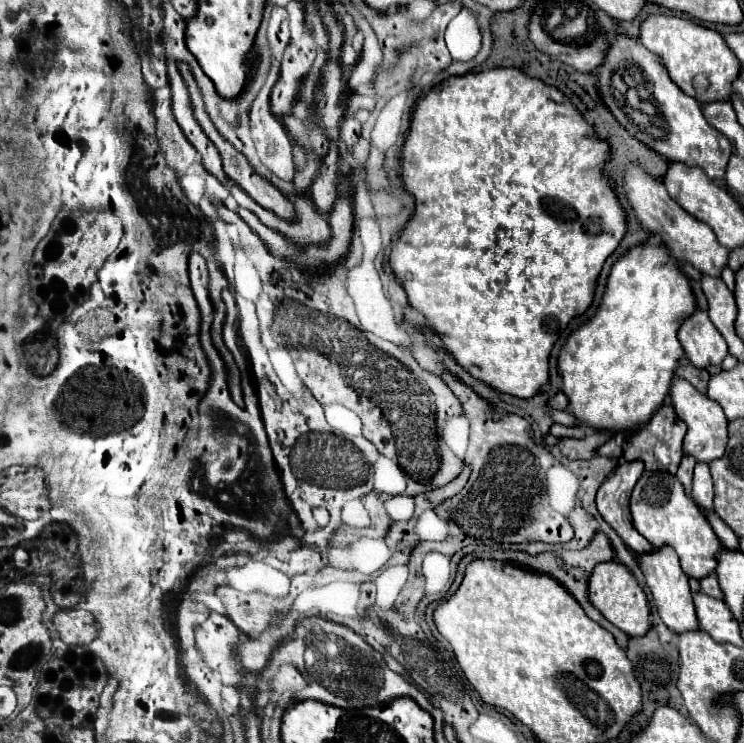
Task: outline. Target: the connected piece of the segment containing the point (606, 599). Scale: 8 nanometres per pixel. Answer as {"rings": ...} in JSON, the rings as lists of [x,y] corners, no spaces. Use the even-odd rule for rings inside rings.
{"rings":[[[606,561],[606,563],[600,563],[598,567],[594,567],[594,571],[590,575],[590,581],[588,581],[588,597],[590,597],[590,603],[612,625],[622,629],[626,635],[642,637],[648,631],[648,627],[650,627],[650,621],[648,621],[650,607],[648,607],[646,595],[644,595],[642,587],[638,585],[638,581],[634,579],[634,575],[622,563]]]}

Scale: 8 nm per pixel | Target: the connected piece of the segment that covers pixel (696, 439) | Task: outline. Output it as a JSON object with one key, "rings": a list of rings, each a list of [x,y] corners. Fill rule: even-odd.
{"rings":[[[674,379],[672,389],[670,389],[670,399],[672,399],[672,407],[676,411],[676,415],[688,425],[688,433],[684,437],[684,453],[696,457],[696,461],[704,461],[710,463],[718,457],[722,457],[726,443],[728,443],[728,419],[724,417],[724,411],[720,407],[718,401],[710,401],[708,395],[702,395],[700,391],[694,391],[694,387],[690,387],[690,383],[686,383],[686,379]]]}

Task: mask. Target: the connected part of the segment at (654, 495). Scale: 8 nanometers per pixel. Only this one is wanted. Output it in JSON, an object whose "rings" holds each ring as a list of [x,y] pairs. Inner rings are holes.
{"rings":[[[644,471],[644,475],[638,479],[630,497],[630,513],[632,513],[634,527],[654,547],[660,547],[662,543],[668,543],[670,547],[674,547],[674,551],[680,557],[680,567],[688,577],[702,579],[714,571],[720,539],[708,525],[700,507],[694,503],[692,497],[684,493],[682,483],[674,475],[662,473],[662,471],[656,471],[656,473]]]}

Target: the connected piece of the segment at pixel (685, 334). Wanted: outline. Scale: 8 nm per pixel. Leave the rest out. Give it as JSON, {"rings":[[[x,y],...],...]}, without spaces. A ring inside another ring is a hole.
{"rings":[[[696,309],[692,315],[682,319],[678,339],[692,365],[702,369],[706,365],[722,363],[728,355],[726,339],[722,339],[722,333],[714,327],[704,309]]]}

